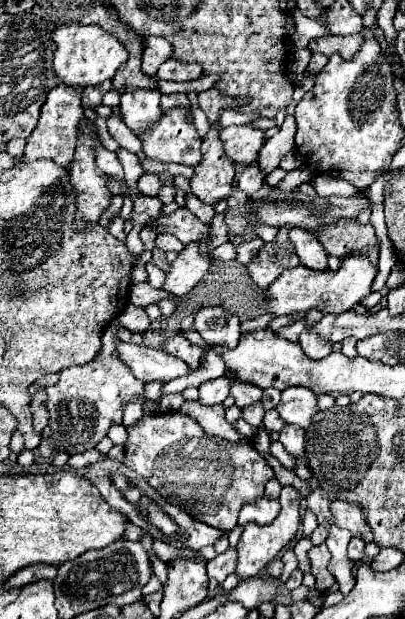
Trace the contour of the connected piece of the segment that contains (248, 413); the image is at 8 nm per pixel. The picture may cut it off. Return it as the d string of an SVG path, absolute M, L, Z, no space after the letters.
M255 402L253 406L247 406L247 408L243 408L243 412L241 412L241 418L243 418L247 424L255 426L255 428L259 428L259 426L263 424L263 416L265 416L265 410L263 410L263 404L261 404L261 402Z

